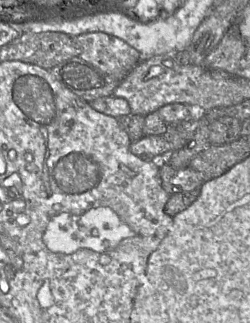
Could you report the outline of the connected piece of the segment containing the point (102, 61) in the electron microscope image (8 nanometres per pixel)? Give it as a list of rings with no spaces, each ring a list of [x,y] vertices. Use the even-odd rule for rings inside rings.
[[[88,32],[72,38],[81,49],[79,58],[118,81],[141,61],[141,54],[135,48],[103,32]]]

